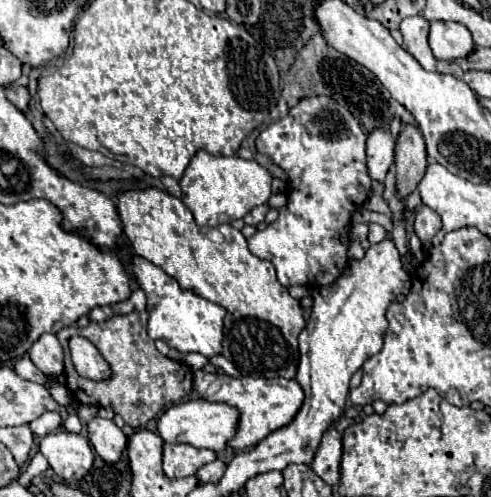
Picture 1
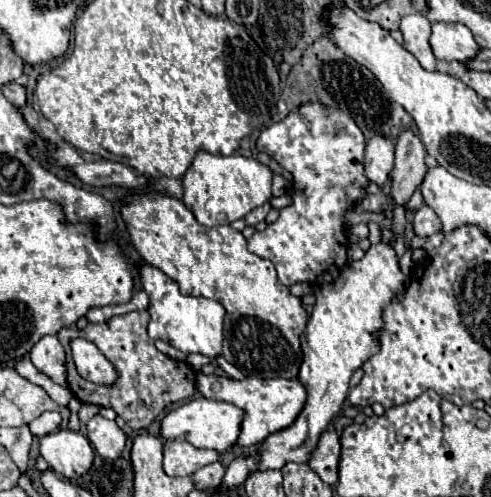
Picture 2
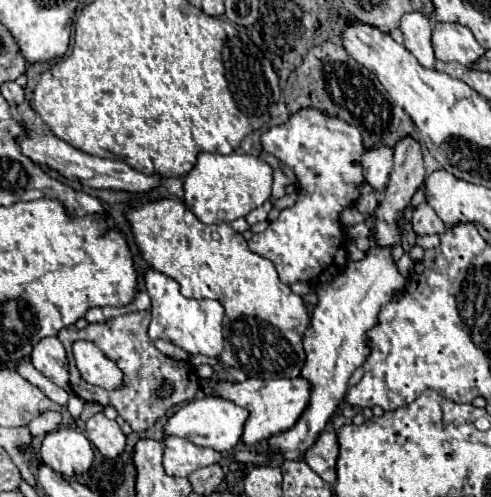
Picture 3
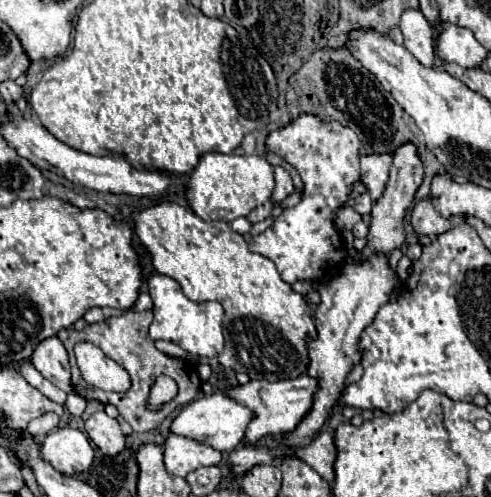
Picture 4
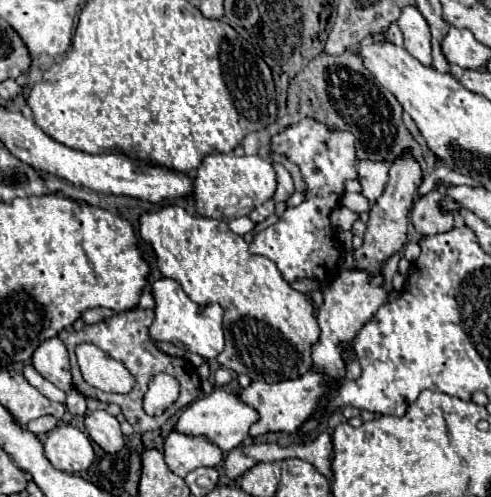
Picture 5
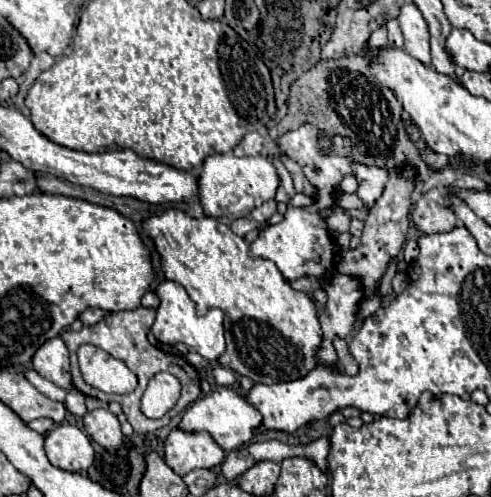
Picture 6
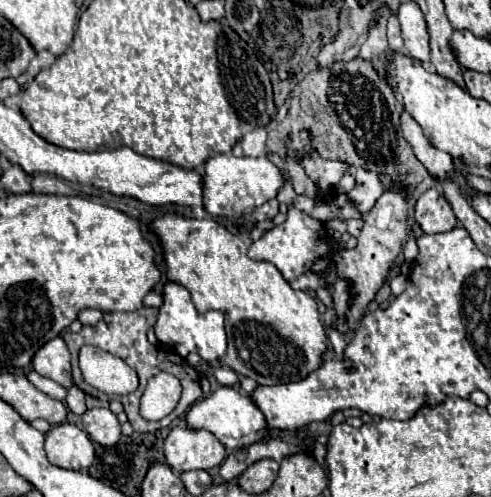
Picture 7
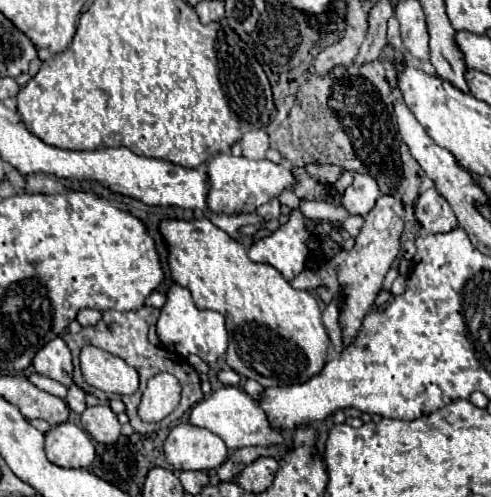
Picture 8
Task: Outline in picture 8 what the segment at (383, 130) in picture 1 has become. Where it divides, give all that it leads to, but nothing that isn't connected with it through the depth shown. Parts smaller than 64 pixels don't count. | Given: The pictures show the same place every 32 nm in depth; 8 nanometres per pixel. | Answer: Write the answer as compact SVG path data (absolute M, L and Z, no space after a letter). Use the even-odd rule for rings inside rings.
M354 172L354 184L344 192L342 204L348 208L350 214L366 216L372 208L376 198L380 196L380 188L374 176Z

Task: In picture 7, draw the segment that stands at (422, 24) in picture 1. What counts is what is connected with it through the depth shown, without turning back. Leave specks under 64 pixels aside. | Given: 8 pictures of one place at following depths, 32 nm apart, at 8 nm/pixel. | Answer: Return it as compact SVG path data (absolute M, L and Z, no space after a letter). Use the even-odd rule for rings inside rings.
M416 2L402 4L398 10L398 20L400 20L406 52L420 62L430 62L426 20L424 20L424 14L420 12L418 4Z

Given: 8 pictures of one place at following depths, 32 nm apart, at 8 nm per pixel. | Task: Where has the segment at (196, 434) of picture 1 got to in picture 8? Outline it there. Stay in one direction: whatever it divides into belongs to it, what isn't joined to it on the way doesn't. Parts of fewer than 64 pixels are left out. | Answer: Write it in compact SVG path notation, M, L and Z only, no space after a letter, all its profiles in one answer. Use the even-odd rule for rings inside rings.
M222 386L220 390L212 392L208 398L198 402L188 416L188 422L214 432L218 438L222 438L228 450L238 450L244 446L270 446L270 444L284 442L282 434L270 426L260 404L244 390L234 386Z

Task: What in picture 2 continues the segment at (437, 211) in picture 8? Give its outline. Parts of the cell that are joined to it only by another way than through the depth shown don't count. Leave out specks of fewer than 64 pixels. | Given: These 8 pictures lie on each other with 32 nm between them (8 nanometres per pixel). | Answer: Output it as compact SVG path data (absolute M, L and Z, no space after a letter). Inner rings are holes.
M422 204L416 212L414 212L414 232L420 238L428 238L436 232L442 230L442 222L436 216L436 212L432 212L432 208L428 208L426 204Z

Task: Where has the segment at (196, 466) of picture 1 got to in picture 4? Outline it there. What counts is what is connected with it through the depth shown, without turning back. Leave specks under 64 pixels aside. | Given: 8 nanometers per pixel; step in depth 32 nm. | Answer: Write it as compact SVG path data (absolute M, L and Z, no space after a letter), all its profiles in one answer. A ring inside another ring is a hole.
M170 434L164 442L164 466L174 476L186 476L200 466L220 464L222 454L210 446L196 444L184 436Z

